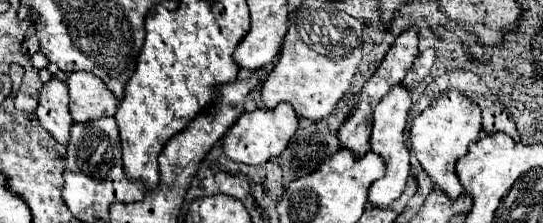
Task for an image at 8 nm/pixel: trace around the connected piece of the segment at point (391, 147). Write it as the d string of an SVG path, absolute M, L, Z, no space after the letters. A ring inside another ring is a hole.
M394 85L390 89L390 93L384 95L384 99L376 105L374 109L374 127L372 127L372 137L370 137L370 147L372 151L378 151L378 155L382 155L384 163L386 163L386 175L378 181L372 183L368 199L372 207L386 207L388 203L392 203L394 199L400 197L400 193L404 191L406 179L410 175L410 153L404 141L404 127L406 127L406 117L408 111L412 107L412 95L404 85Z

